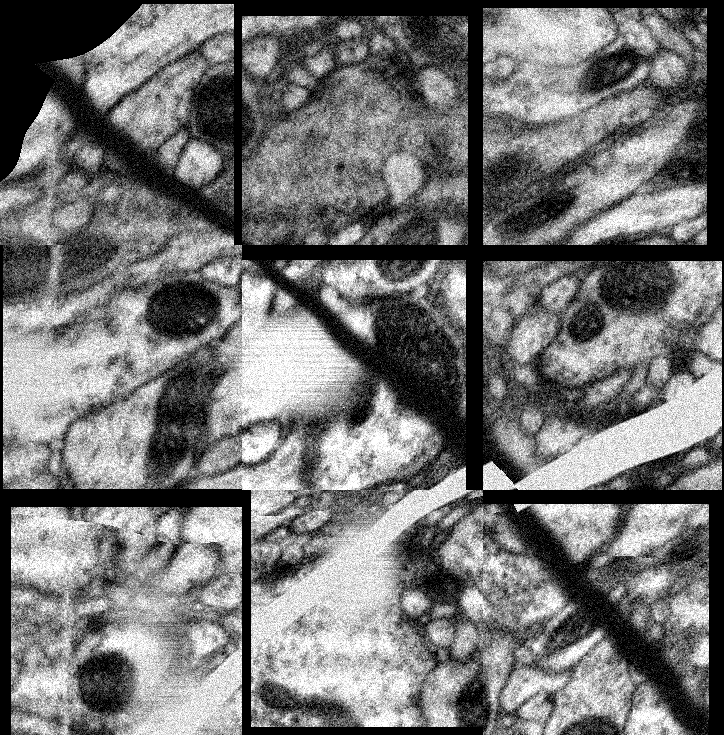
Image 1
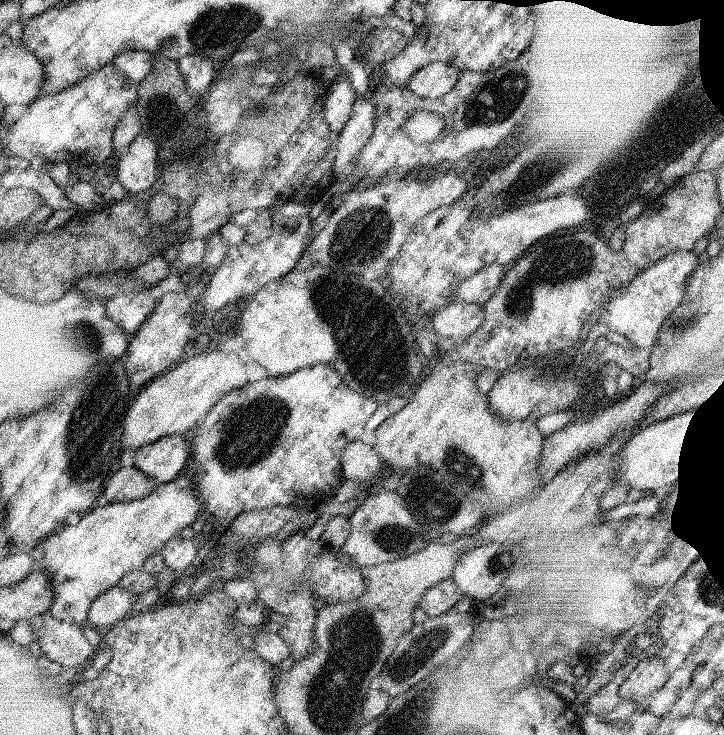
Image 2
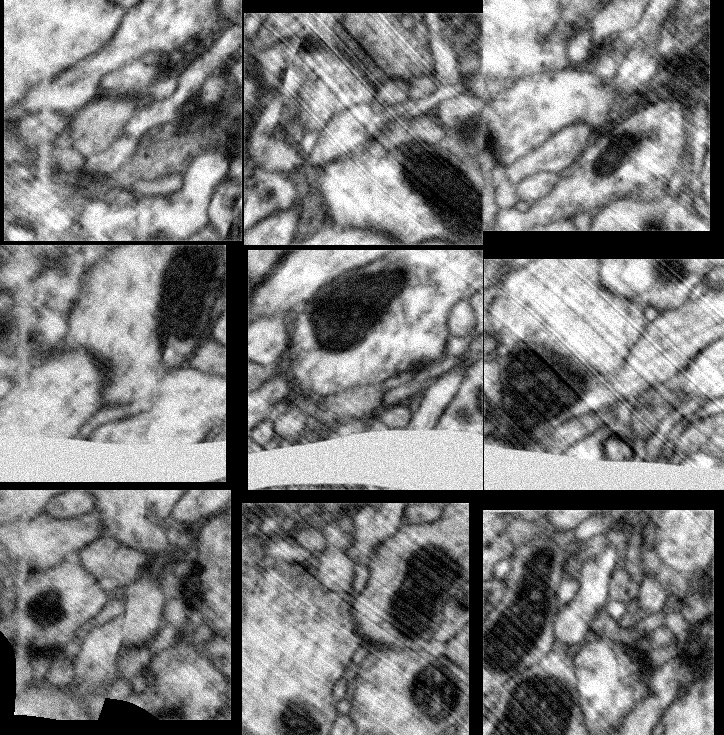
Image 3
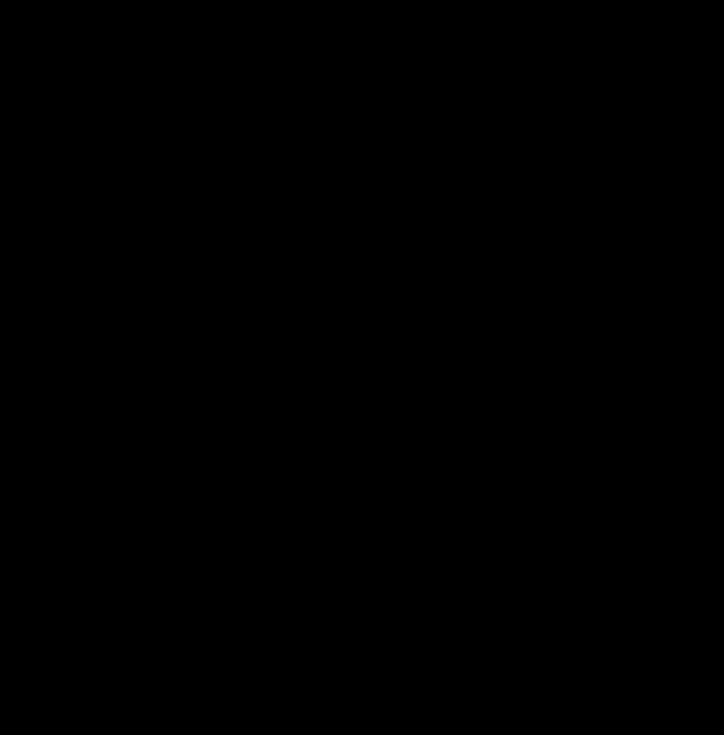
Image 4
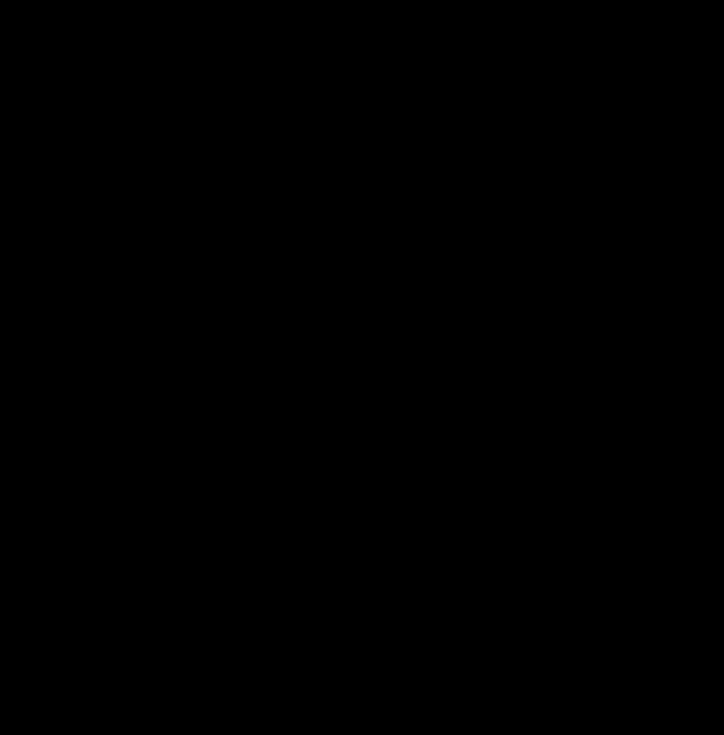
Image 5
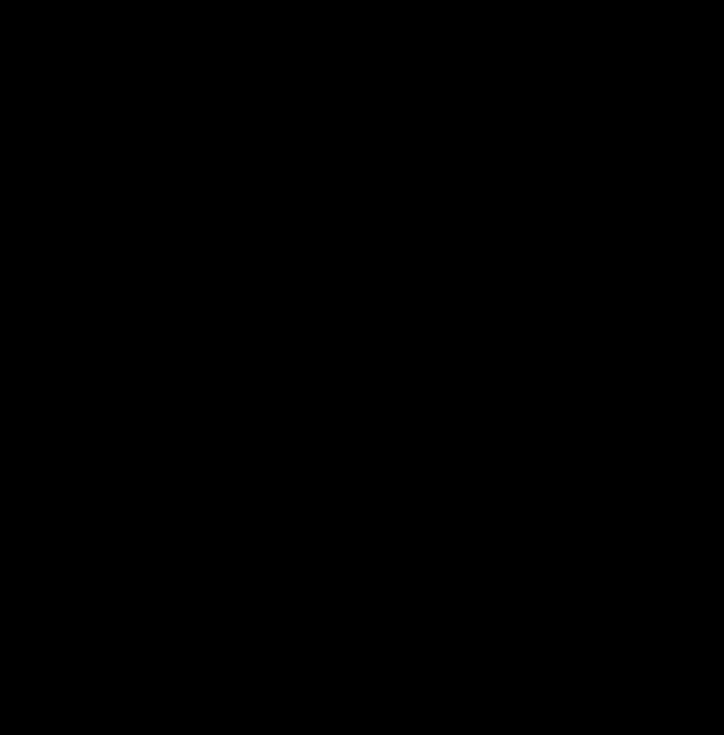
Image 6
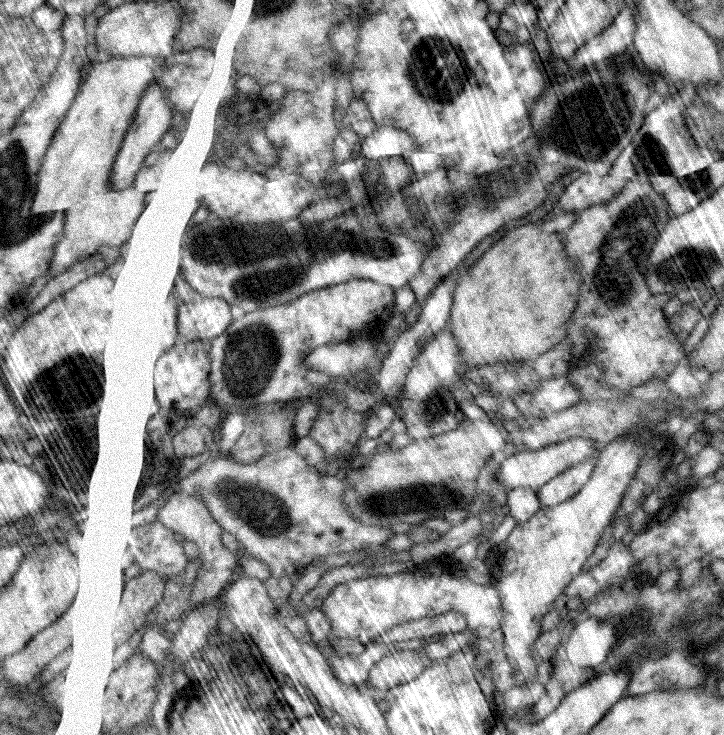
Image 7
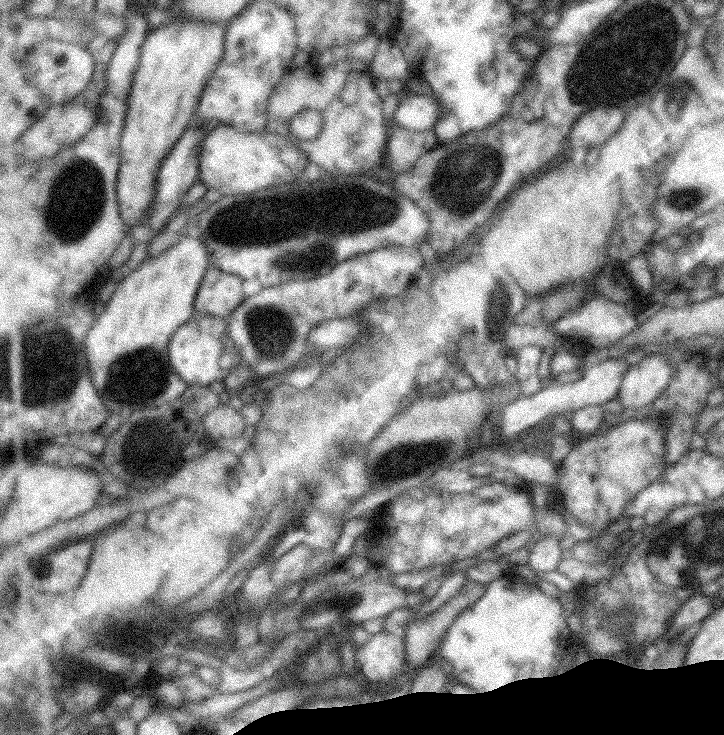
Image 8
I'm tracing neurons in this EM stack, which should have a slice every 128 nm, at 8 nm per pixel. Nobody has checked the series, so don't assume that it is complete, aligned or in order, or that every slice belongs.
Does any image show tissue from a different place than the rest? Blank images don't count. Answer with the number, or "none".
none

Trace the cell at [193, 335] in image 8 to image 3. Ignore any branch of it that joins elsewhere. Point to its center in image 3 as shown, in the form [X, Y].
[265, 341]

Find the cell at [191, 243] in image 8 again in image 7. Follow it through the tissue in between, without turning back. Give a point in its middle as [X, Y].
[55, 369]

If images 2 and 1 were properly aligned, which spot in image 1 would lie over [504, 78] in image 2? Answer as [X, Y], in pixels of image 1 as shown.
[574, 79]

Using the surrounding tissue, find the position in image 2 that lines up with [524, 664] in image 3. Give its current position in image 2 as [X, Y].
[437, 734]

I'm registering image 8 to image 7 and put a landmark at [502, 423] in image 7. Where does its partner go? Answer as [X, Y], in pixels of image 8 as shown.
[544, 362]

